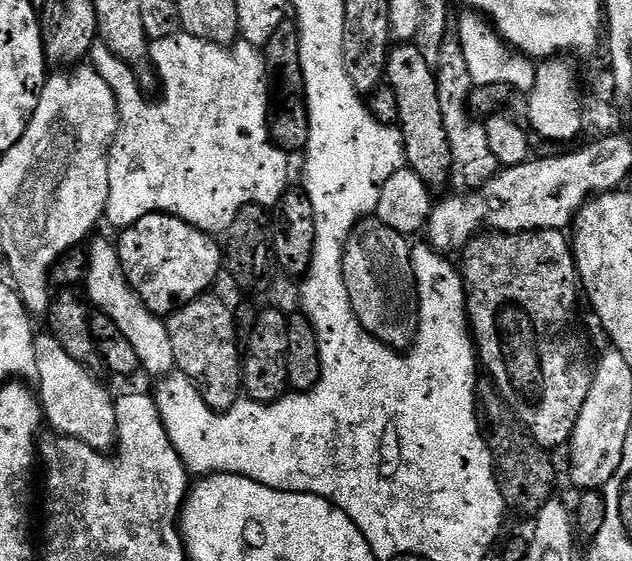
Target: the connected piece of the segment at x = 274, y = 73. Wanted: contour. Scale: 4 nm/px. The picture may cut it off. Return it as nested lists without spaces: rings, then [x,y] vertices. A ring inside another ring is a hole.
[[[286,16],[274,36],[262,48],[271,77],[274,79],[274,101],[270,106],[268,134],[273,142],[285,152],[303,151],[310,136],[310,116],[306,100],[306,80],[302,72],[302,52],[300,51],[300,29],[295,17]]]

